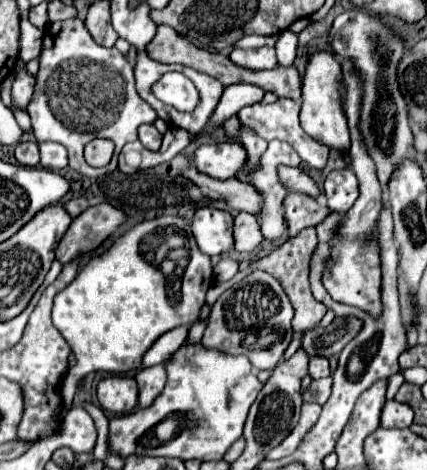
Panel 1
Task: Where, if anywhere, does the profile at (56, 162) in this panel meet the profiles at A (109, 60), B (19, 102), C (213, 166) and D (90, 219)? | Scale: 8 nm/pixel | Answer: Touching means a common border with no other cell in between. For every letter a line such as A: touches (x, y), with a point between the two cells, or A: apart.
A: touches (62, 146)
B: apart
C: apart
D: apart

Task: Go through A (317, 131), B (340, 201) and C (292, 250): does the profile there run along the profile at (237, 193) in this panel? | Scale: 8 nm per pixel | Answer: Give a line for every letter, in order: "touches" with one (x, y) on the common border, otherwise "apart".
A: apart
B: apart
C: apart

